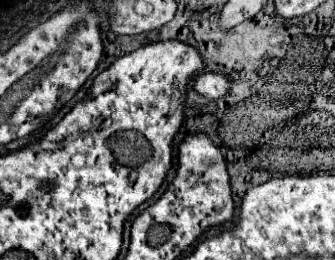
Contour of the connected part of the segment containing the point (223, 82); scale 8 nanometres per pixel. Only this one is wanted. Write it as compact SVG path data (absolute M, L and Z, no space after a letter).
M205 72L194 78L194 90L198 94L220 99L226 96L230 88L230 82L218 73Z

